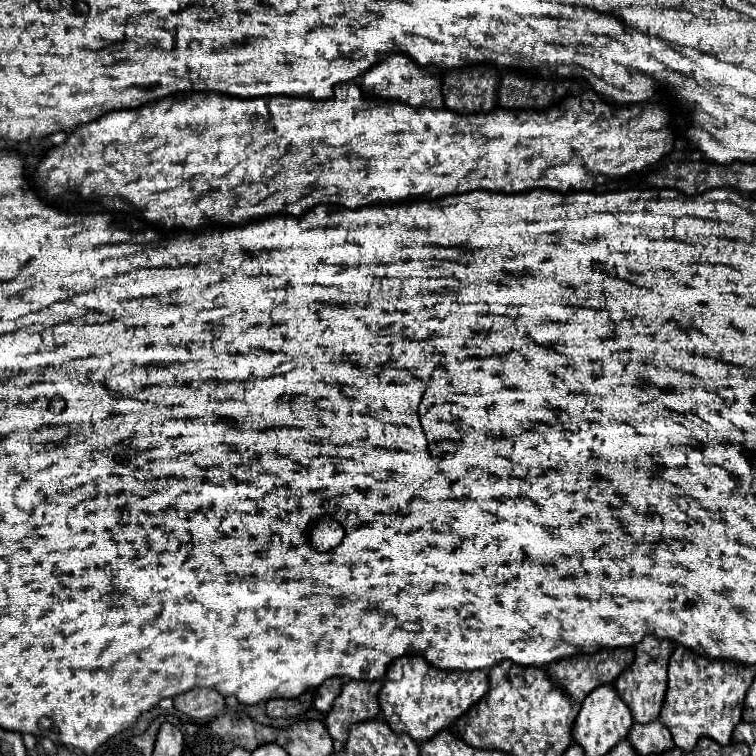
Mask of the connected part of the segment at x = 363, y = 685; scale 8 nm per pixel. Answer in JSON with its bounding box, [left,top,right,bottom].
[325,680,381,744]

